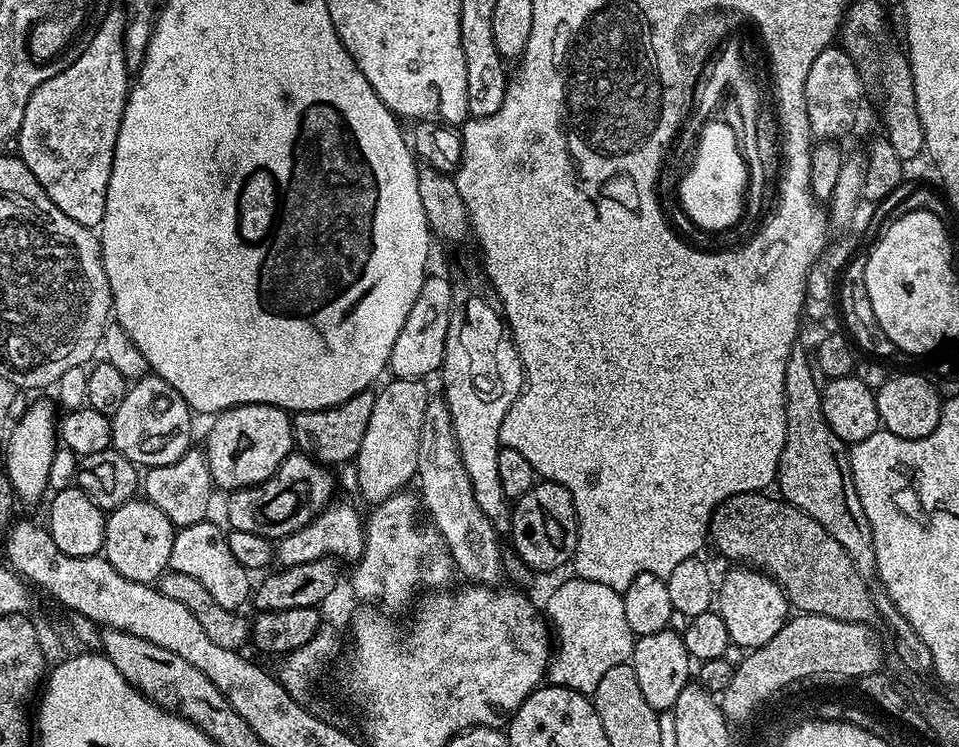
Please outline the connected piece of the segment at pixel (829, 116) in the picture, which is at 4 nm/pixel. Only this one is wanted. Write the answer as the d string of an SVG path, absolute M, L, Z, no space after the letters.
M830 46L826 50L822 50L822 54L818 54L818 58L814 58L814 66L810 66L810 74L806 74L806 114L810 114L810 130L813 137L820 142L836 142L844 136L856 124L856 115L860 112L860 88L862 92L862 81L860 78L860 71L856 69L856 63L849 58L848 53L844 51L843 47Z

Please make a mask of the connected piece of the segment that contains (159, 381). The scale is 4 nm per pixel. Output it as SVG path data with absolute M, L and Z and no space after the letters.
M155 374L143 376L129 387L122 406L111 416L112 447L132 464L147 470L178 462L182 454L193 447L192 419L194 413L188 404L162 377Z

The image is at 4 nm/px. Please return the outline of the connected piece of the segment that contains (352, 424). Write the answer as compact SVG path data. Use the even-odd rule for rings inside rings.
M369 390L354 394L346 402L338 406L329 408L319 408L318 410L306 410L298 412L292 416L292 443L303 455L309 456L311 460L317 460L319 464L333 466L332 464L344 464L355 461L358 450L362 446L362 438L366 434L366 425L370 423L370 413L374 410L376 392Z

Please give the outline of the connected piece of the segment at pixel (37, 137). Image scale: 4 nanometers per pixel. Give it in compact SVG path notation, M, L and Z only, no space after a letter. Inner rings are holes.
M120 8L110 9L101 18L100 25L96 28L96 33L88 40L88 45L61 72L60 69L53 71L52 76L46 78L46 82L42 82L42 86L38 86L38 90L34 90L34 94L30 94L30 102L26 102L26 114L22 117L22 126L18 137L18 145L20 144L18 155L30 170L30 174L34 174L34 178L38 178L38 182L42 186L42 190L46 190L50 202L54 202L54 206L58 206L58 210L62 210L62 214L66 214L66 218L74 218L74 222L93 230L99 229L102 218L106 214L106 186L110 186L110 170L114 162L114 146L118 142L118 130L122 122L124 107L128 101L130 69L126 62L126 50L124 49L124 32L128 28L128 22L129 17L124 16L124 12Z

